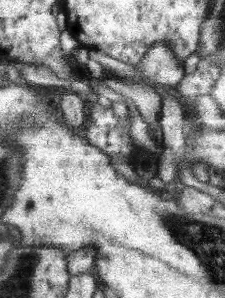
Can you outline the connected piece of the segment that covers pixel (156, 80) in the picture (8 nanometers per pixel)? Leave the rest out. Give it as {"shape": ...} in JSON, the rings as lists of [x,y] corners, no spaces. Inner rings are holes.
{"shape":[[[166,42],[150,47],[145,58],[135,66],[110,57],[107,52],[93,49],[90,60],[105,67],[109,77],[161,87],[178,87],[185,78],[185,65],[177,59],[174,49]]]}

